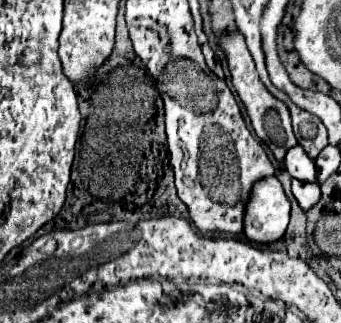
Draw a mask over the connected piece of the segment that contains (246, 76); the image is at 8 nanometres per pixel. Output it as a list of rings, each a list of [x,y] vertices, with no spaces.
[[[224,30],[224,32],[218,36],[218,44],[220,44],[222,52],[226,54],[228,68],[230,68],[230,74],[232,74],[232,84],[234,84],[234,88],[236,88],[236,92],[238,92],[238,96],[240,96],[244,108],[246,108],[246,114],[248,114],[248,118],[250,118],[250,122],[252,122],[252,128],[254,128],[256,136],[272,150],[272,154],[274,154],[276,160],[284,160],[286,150],[298,144],[298,140],[296,140],[296,136],[294,136],[294,132],[292,132],[290,112],[288,112],[286,104],[280,102],[278,98],[274,98],[274,96],[266,90],[266,86],[260,82],[260,78],[258,78],[258,74],[256,74],[256,66],[254,66],[254,62],[252,62],[252,56],[250,56],[250,52],[248,52],[248,48],[246,48],[244,36],[242,36],[238,30],[234,30],[234,32]]]

